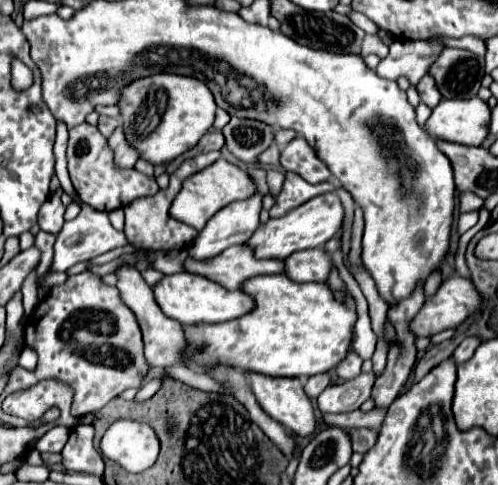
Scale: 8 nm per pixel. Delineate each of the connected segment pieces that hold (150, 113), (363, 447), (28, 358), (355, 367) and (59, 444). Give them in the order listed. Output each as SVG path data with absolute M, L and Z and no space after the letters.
M155 74L125 86L119 108L129 144L151 164L163 164L199 142L213 126L217 106L211 90L201 80L177 74Z
M351 428L347 430L349 436L351 436L351 444L353 444L353 452L359 452L359 454L365 454L369 452L375 442L377 442L377 430L371 430L371 428Z
M25 346L23 352L21 352L21 356L19 356L17 366L25 368L25 370L35 370L35 366L37 366L37 354L35 354L31 348Z
M351 352L351 354L347 356L347 360L343 360L343 362L337 366L335 372L339 374L339 378L343 378L343 380L351 380L351 378L359 376L359 372L361 372L361 364L363 364L361 356L359 356L357 352Z
M55 426L41 440L37 440L35 450L39 450L39 452L61 452L67 438L69 438L69 430L63 426Z

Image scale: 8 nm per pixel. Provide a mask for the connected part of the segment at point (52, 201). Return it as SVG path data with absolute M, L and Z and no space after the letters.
M59 187L56 193L41 206L41 212L39 212L39 228L43 232L49 232L49 234L59 234L61 228L63 228L63 214L65 214L65 206L61 204L61 194L63 189Z

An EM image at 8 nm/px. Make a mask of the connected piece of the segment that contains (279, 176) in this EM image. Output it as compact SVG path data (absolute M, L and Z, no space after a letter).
M271 168L267 170L267 186L269 186L269 194L271 194L273 198L281 192L283 180L285 180L283 172L279 172L279 170L271 170Z

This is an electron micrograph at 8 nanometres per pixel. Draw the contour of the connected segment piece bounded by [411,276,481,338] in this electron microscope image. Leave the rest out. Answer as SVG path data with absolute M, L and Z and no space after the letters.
M451 276L441 282L439 290L425 298L419 316L411 322L415 338L433 336L445 328L459 326L465 316L471 316L481 304L481 296L473 282L461 276Z

